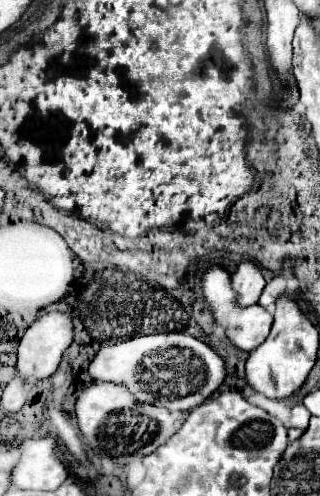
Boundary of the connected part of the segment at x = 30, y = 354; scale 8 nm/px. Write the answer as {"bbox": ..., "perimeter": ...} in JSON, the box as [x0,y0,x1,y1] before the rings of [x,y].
{"bbox":[16,313,72,379],"perimeter":[[[48,313],[34,321],[20,339],[18,345],[18,359],[16,359],[16,375],[24,379],[46,379],[50,377],[62,359],[62,353],[72,343],[72,319],[66,313]]]}

